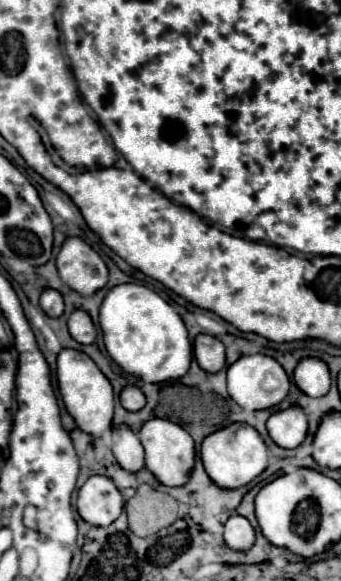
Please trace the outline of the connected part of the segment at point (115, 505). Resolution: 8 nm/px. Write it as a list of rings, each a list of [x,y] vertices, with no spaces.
[[[91,476],[77,494],[77,512],[89,526],[109,526],[123,512],[123,496],[105,476]]]

